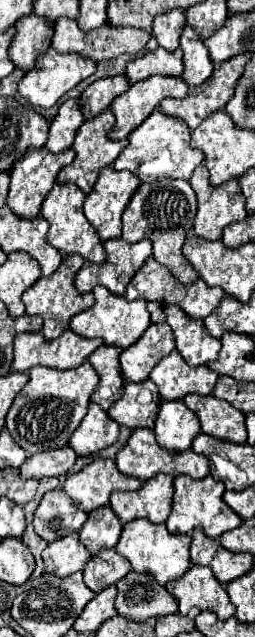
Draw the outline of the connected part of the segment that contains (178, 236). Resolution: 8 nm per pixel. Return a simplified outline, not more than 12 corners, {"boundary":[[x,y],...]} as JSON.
{"boundary":[[187,180],[141,184],[123,212],[127,242],[181,284],[197,272],[181,254],[197,200]]}

